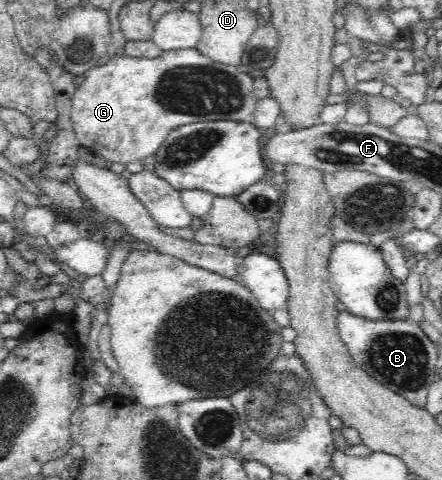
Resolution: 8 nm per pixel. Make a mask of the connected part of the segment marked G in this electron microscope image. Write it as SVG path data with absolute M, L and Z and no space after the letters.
M197 48L179 49L176 51L164 51L155 58L139 58L119 54L108 60L105 65L93 67L80 77L81 83L77 85L75 93L71 99L70 118L73 124L73 130L76 134L79 145L94 151L100 157L104 157L110 163L120 163L120 165L128 165L129 163L144 163L146 157L155 157L157 151L162 147L167 135L179 127L190 125L192 123L214 122L222 120L231 120L238 122L251 122L254 115L257 97L253 94L253 77L249 74L240 72L234 66L224 65L210 61L206 56L200 54Z

